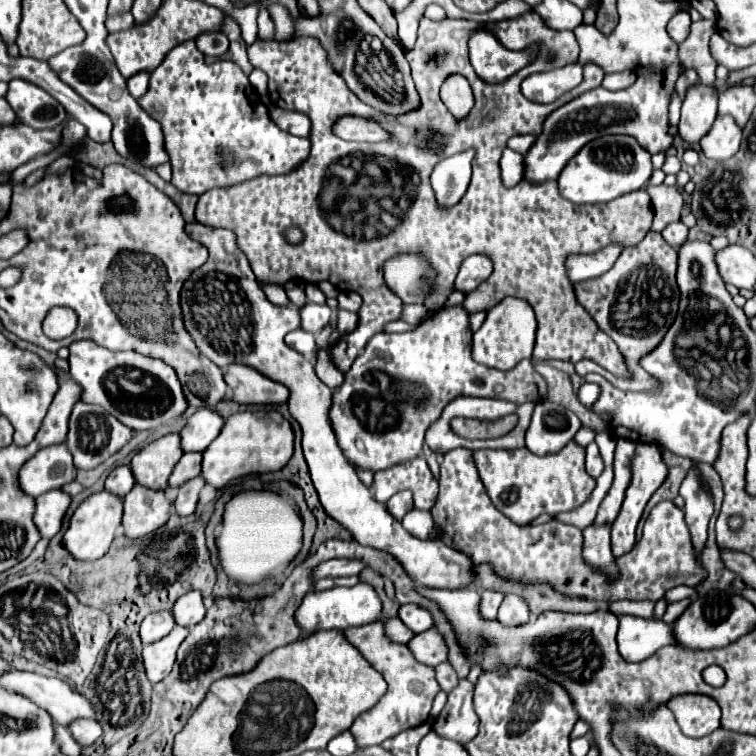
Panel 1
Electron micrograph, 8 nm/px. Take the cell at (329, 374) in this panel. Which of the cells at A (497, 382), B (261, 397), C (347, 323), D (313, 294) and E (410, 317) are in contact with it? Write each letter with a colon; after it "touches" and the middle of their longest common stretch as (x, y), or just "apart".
A: touches (342, 383)
B: apart
C: apart
D: apart
E: apart

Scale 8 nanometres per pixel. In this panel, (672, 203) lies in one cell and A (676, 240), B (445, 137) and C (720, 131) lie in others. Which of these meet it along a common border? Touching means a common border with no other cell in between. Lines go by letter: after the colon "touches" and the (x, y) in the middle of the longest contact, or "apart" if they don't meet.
A: touches (669, 223)
B: touches (650, 207)
C: apart

